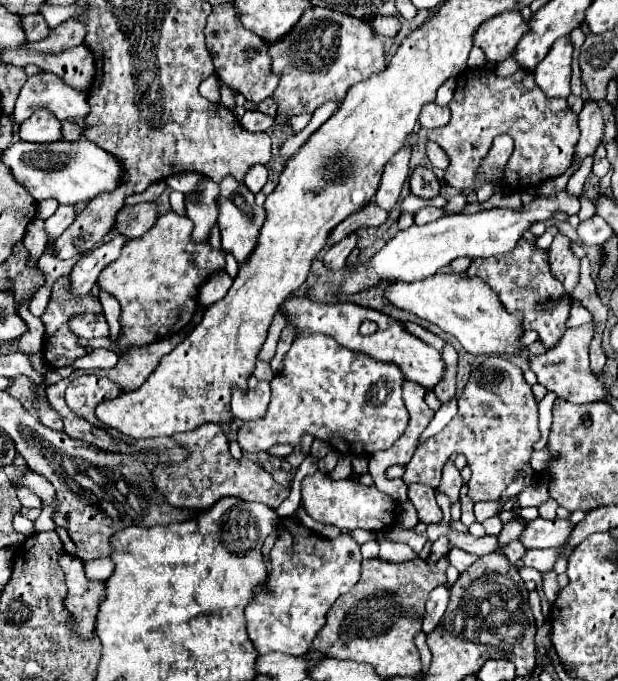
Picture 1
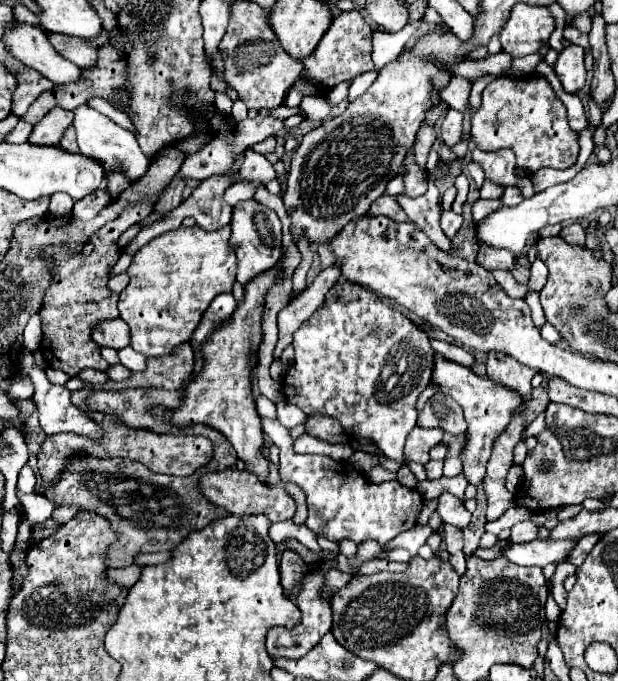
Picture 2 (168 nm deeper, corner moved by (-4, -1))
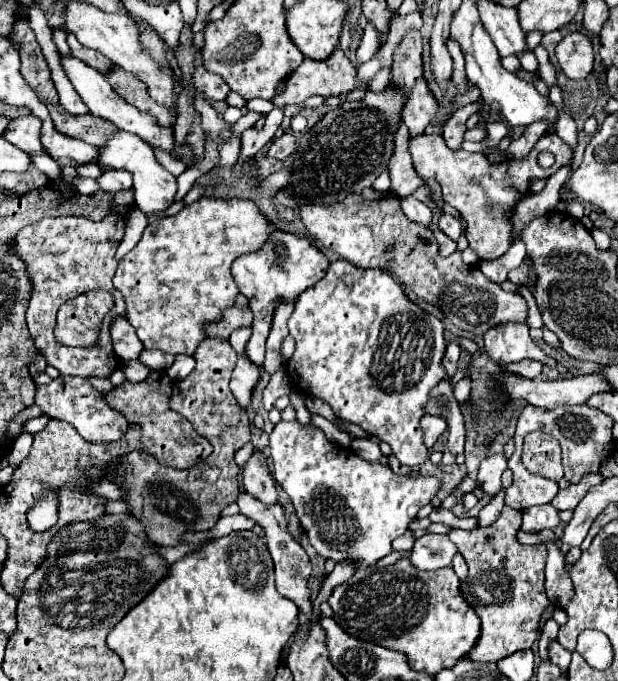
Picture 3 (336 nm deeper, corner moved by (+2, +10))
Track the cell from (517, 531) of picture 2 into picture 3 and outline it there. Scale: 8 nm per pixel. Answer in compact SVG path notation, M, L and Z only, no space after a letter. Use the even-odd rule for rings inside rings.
M547 543L547 551L551 555L551 559L547 559L547 567L545 567L547 597L551 599L553 605L563 609L565 603L573 597L573 583L571 583L569 571L565 571L567 561L555 543Z

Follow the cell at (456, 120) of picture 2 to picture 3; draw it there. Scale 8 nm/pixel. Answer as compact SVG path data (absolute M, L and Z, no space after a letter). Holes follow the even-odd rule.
M471 103L471 105L465 105L461 107L459 111L453 113L453 117L445 123L445 131L443 131L443 139L445 143L449 145L449 149L453 151L459 151L461 149L461 143L463 143L463 133L467 131L465 127L465 121L469 119L471 113L479 111L477 109L477 103Z

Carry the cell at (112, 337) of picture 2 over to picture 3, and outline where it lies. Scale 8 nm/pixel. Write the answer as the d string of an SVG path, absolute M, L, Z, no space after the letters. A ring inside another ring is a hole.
M117 317L117 321L111 327L113 333L113 347L115 353L123 359L123 361L133 361L139 359L143 345L135 333L135 329L129 325L129 321L125 317Z

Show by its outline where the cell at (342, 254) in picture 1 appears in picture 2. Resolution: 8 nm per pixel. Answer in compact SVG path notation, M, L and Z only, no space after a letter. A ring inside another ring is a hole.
M333 264L329 268L325 268L311 286L307 286L307 290L291 300L281 312L279 312L279 342L275 346L275 356L281 356L281 352L291 344L295 330L303 324L303 320L307 320L323 302L327 292L333 288L333 284L341 278L341 264Z

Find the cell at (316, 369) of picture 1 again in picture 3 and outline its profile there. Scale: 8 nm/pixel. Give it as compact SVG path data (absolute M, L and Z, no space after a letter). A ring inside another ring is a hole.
M339 259L329 265L327 275L317 285L301 293L289 319L289 331L297 341L297 349L287 363L287 373L297 389L327 401L337 417L359 425L363 431L391 445L403 465L413 467L427 459L419 421L425 415L431 389L445 379L443 355L447 343L441 319L413 303L401 285L383 269L357 269L349 261Z

